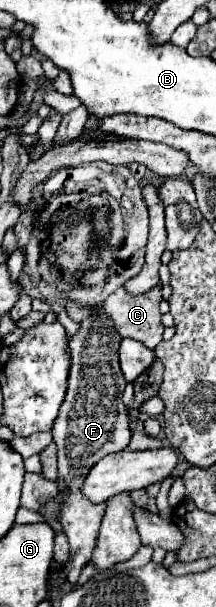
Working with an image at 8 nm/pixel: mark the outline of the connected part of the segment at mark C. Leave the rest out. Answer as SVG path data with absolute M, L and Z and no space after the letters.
M124 287L114 291L104 301L104 313L114 321L122 337L136 339L154 349L162 341L164 327L160 323L158 303L162 301L162 287L154 287L142 295L130 295Z

